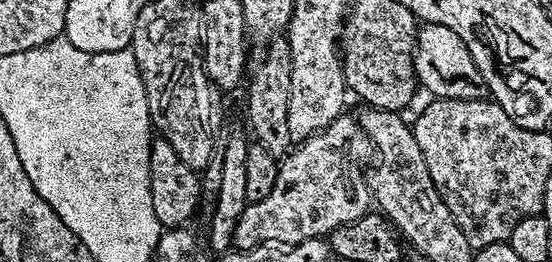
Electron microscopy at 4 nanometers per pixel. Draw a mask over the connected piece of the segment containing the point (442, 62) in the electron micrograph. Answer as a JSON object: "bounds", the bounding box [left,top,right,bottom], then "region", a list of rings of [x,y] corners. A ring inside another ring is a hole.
{"bounds":[413,24,486,101],"region":[[[422,24],[417,30],[417,46],[413,48],[413,70],[418,86],[437,99],[447,101],[479,101],[486,96],[485,80],[467,51],[467,43],[451,31],[451,27]]]}

